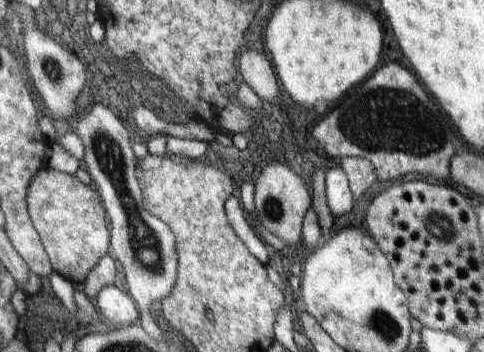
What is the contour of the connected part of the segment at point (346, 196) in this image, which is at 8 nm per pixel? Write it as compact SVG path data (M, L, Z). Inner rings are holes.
M341 166L326 169L325 193L332 215L345 215L353 209L353 194Z

